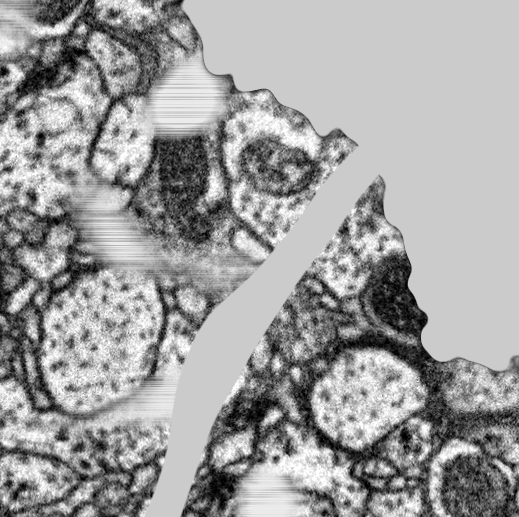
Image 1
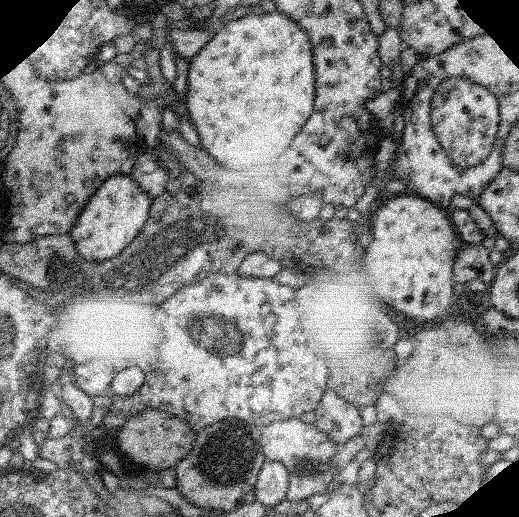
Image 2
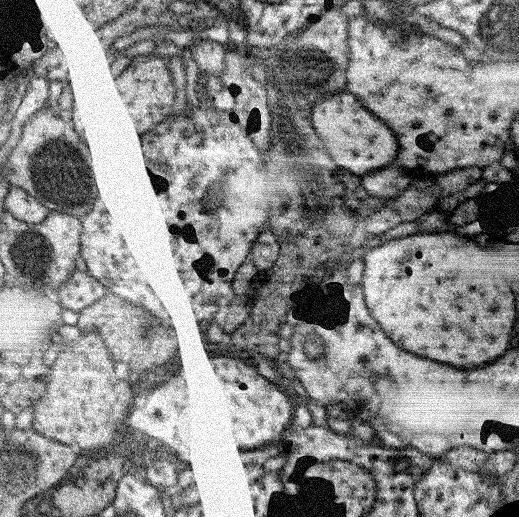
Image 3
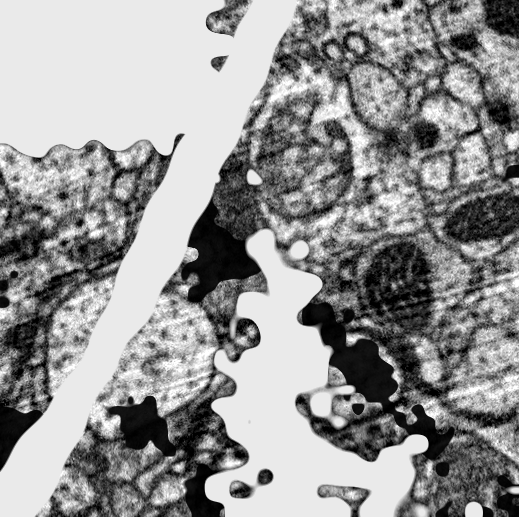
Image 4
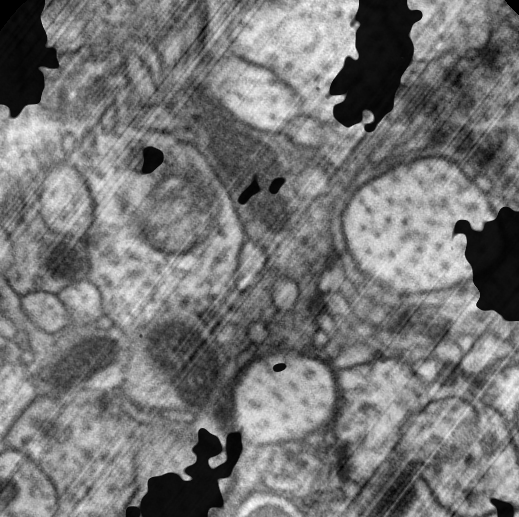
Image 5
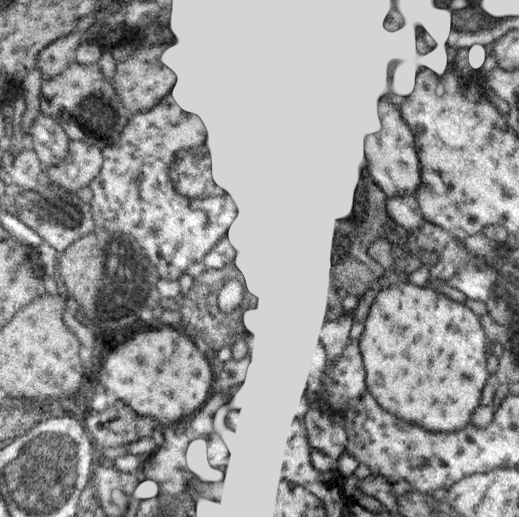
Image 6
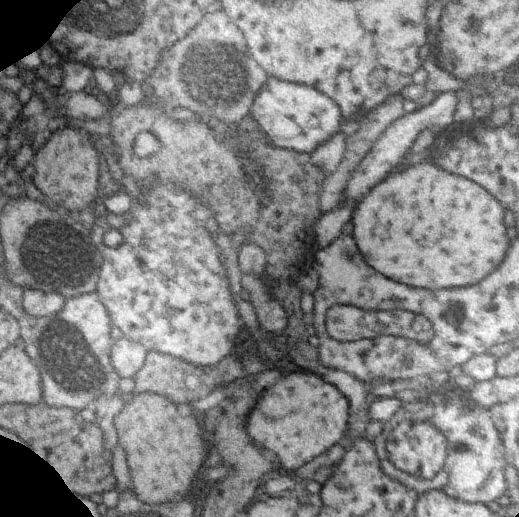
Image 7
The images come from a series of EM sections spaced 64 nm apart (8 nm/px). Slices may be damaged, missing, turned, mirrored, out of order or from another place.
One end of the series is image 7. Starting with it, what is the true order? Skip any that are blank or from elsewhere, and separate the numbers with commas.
7, 3, 2, 1, 6, 5, 4

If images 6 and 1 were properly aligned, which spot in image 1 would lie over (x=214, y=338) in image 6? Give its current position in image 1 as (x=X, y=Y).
(x=303, y=354)

